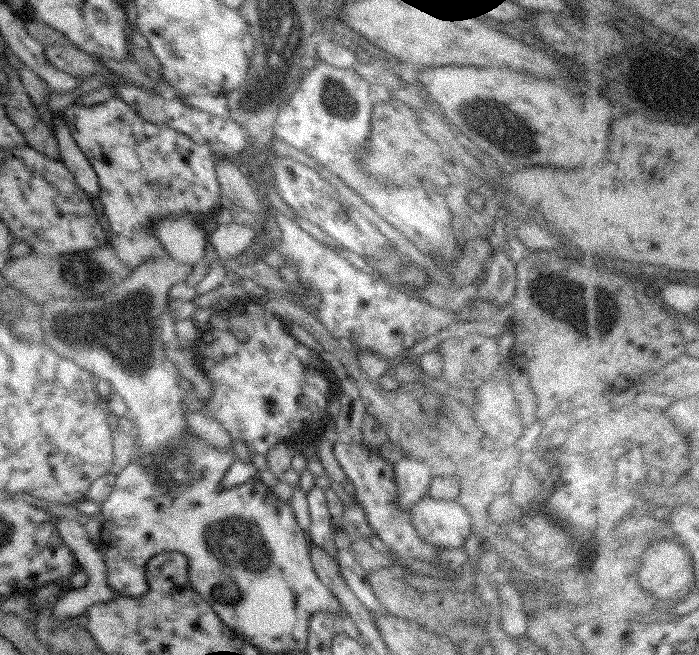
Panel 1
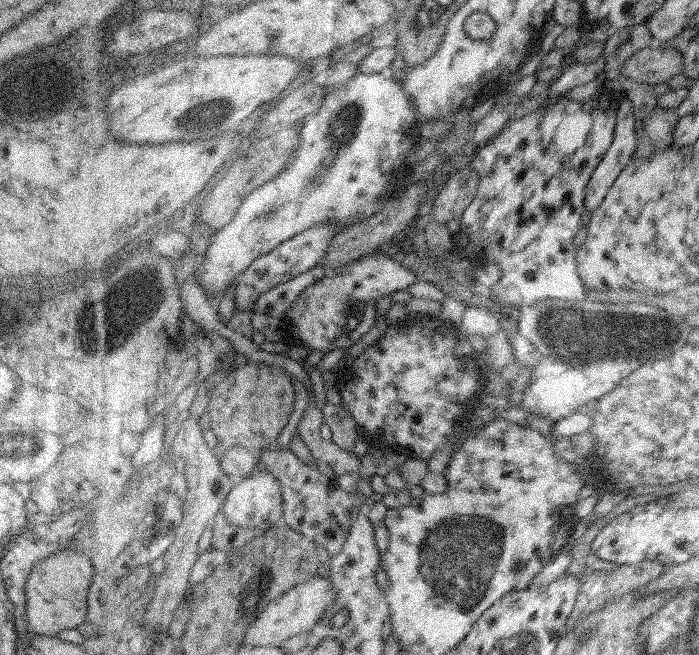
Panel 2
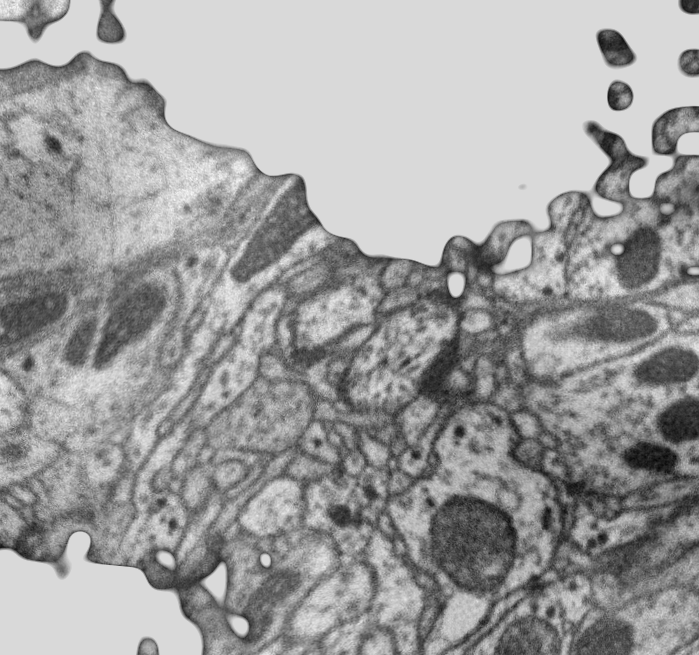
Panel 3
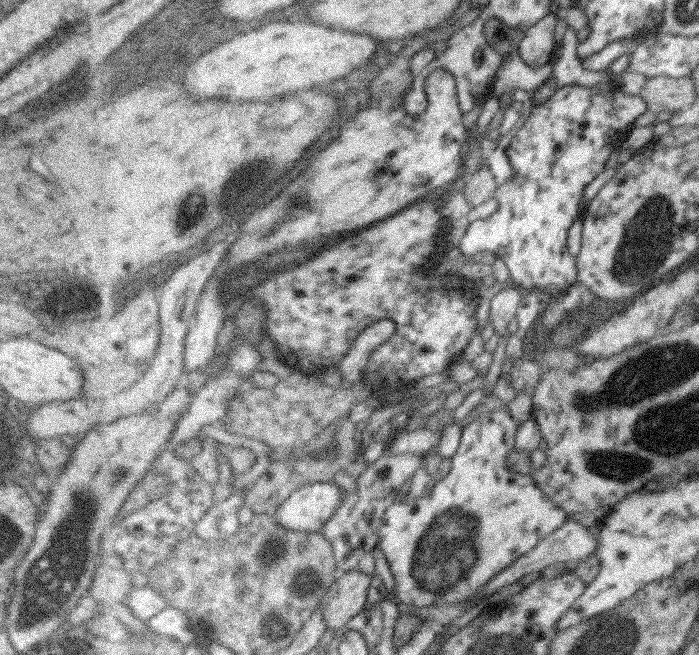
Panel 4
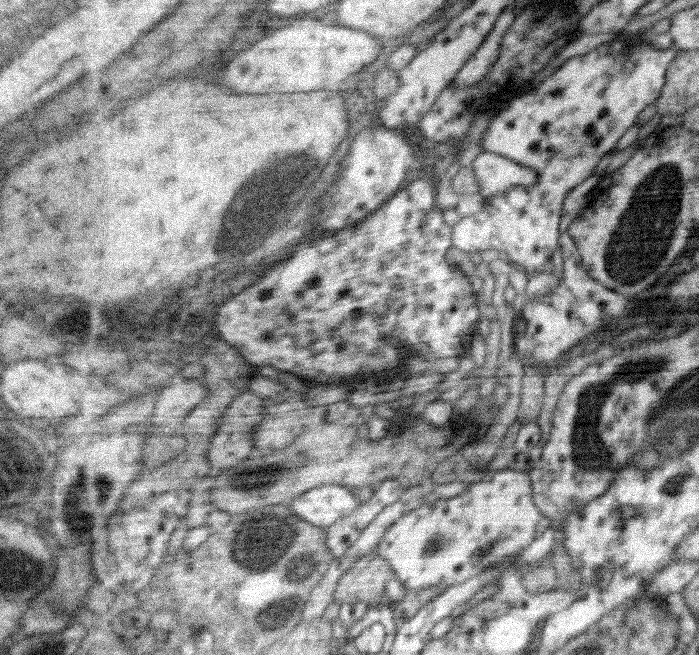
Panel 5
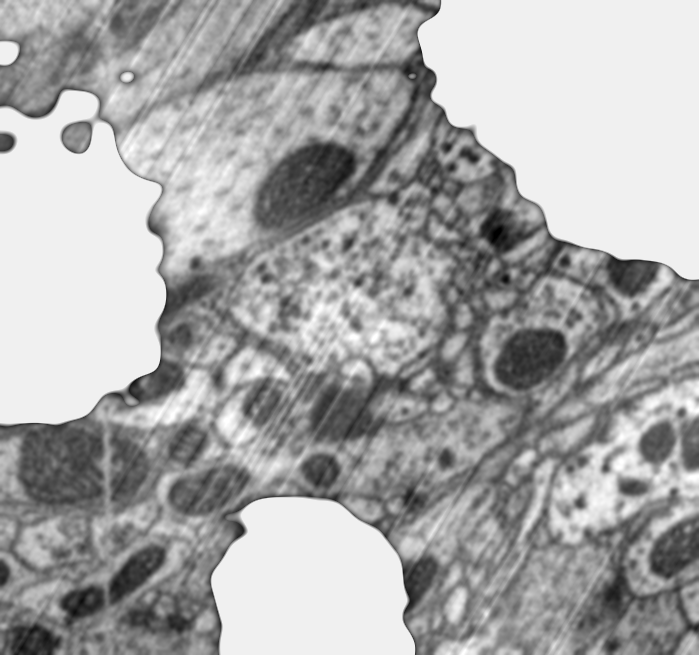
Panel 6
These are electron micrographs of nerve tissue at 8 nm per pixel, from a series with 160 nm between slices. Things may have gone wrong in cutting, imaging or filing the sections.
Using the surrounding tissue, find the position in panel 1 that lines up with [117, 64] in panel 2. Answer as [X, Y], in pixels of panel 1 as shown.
[567, 63]

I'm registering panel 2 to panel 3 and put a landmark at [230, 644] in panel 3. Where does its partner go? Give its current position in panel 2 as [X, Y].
[222, 637]

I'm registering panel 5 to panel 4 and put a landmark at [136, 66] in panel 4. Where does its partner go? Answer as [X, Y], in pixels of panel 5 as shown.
[141, 69]

